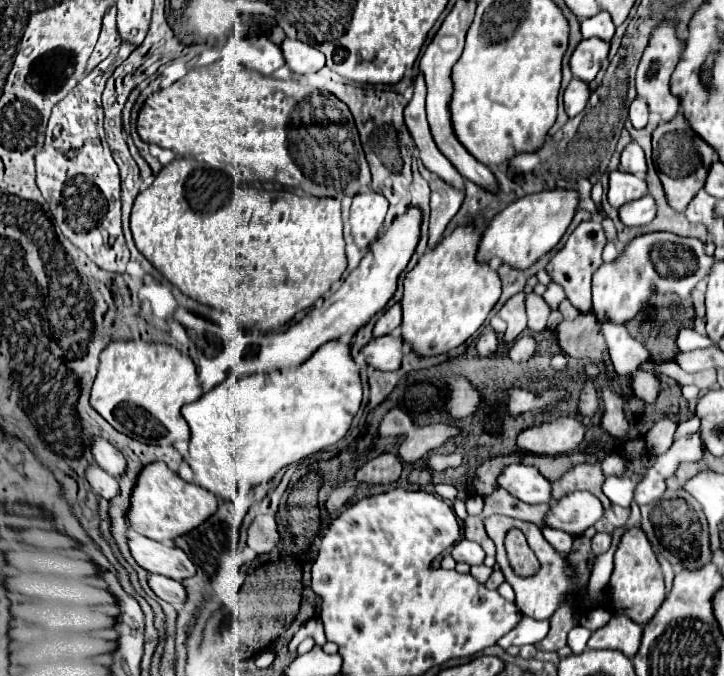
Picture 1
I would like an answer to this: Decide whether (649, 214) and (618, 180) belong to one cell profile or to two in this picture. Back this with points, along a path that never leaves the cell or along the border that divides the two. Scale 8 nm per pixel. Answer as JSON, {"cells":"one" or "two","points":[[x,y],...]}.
{"cells":"two","points":[[618,209],[627,202],[632,202],[633,200],[638,200],[639,198],[648,195]]}

